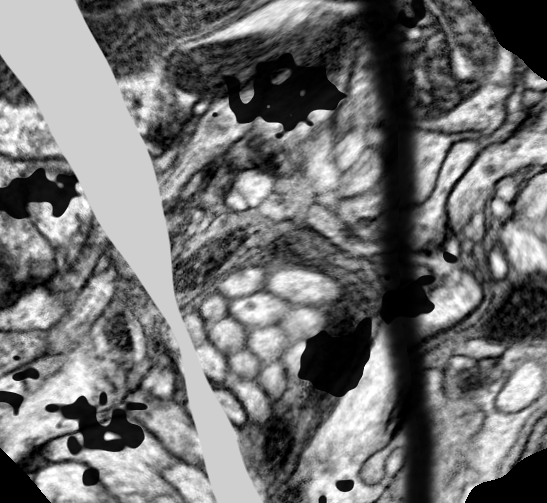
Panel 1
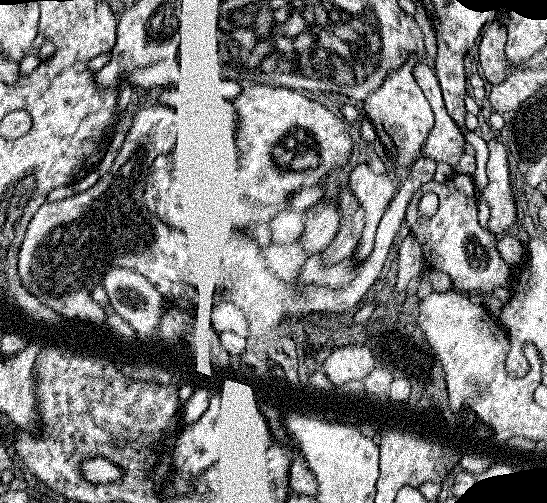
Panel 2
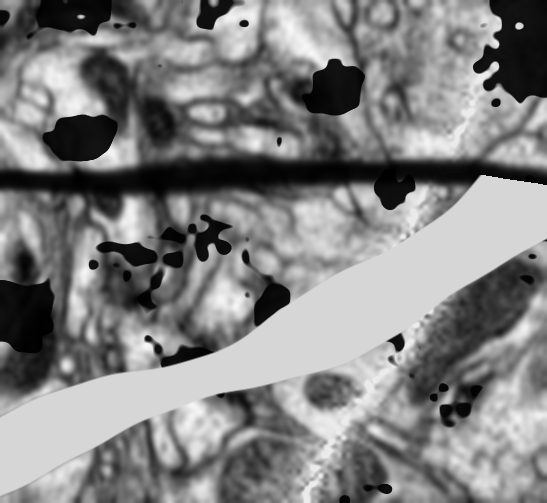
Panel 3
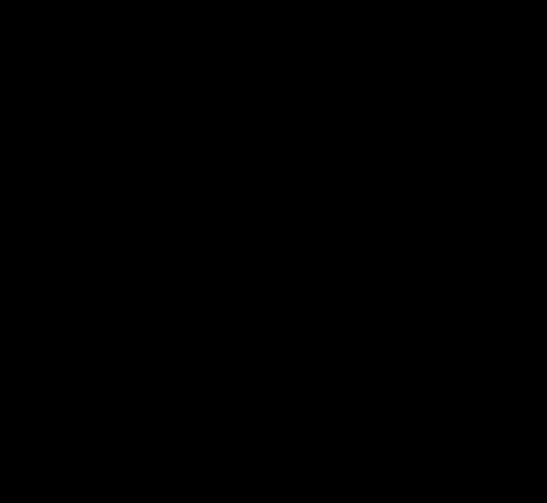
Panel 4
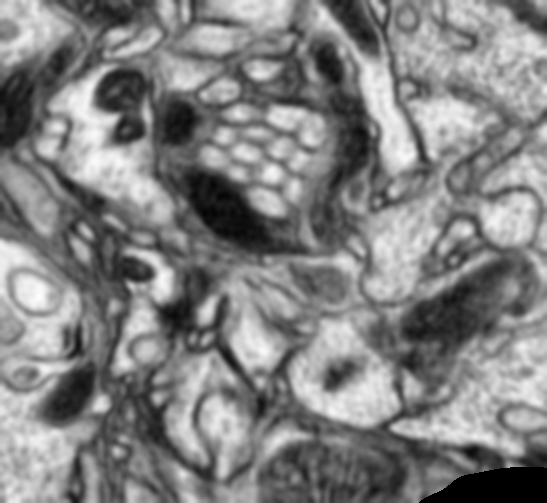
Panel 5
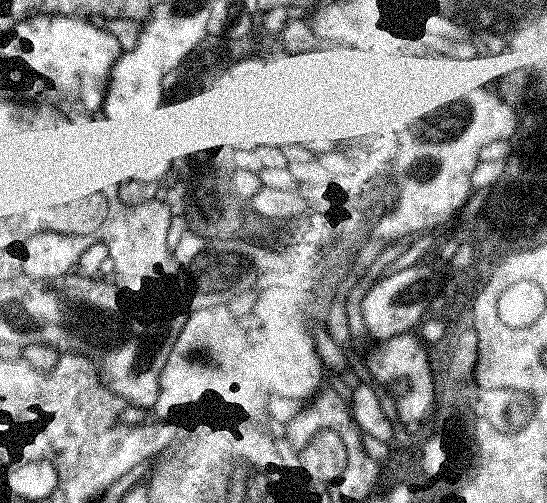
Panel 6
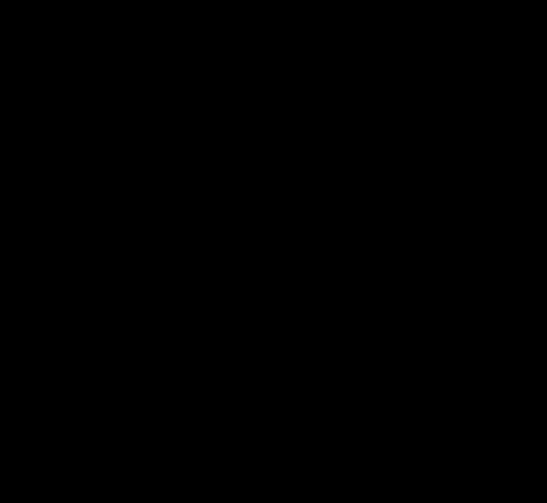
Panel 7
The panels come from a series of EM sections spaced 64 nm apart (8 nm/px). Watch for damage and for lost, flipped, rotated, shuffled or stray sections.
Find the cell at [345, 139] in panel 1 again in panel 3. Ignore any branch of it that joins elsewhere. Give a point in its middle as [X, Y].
[294, 273]

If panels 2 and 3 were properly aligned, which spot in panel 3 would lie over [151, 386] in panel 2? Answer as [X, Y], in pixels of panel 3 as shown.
[431, 124]

